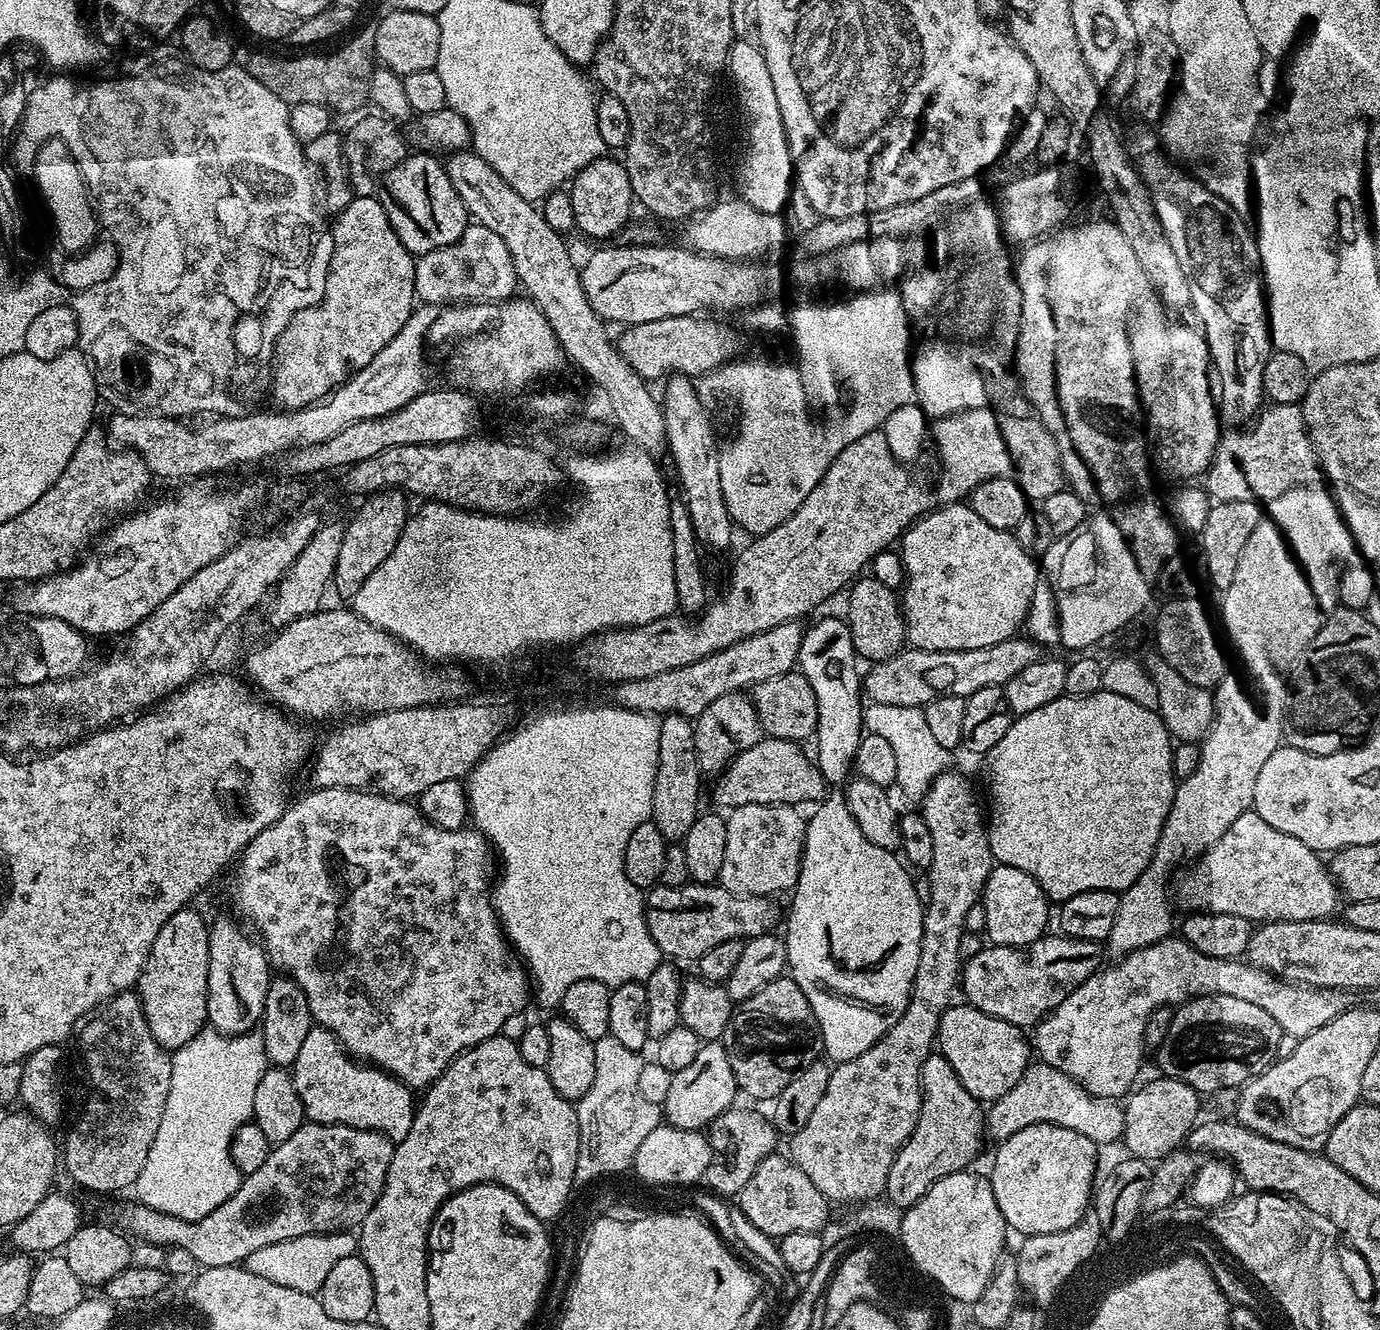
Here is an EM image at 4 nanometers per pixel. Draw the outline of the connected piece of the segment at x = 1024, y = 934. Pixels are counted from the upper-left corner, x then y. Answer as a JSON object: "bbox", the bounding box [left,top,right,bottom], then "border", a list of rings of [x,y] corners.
{"bbox":[982,864,1050,948],"border":[[[996,864],[988,875],[984,887],[982,903],[986,908],[986,924],[983,935],[989,945],[1001,944],[1007,948],[1027,948],[1045,935],[1048,924],[1048,907],[1050,901],[1044,891],[1030,878],[1030,874],[1022,874],[1022,870],[1014,870],[1014,866]]]}

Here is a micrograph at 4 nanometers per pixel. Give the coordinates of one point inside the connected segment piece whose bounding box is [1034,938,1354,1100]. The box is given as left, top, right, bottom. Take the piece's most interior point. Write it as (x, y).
(1096, 1035)

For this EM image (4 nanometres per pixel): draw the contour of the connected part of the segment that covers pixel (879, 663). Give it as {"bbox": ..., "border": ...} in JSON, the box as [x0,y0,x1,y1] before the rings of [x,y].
{"bbox":[862,634,1042,708],"border":[[[1017,634],[1011,640],[978,650],[946,650],[931,652],[911,646],[890,658],[877,660],[862,676],[862,692],[873,704],[918,708],[943,696],[963,696],[982,690],[982,686],[1003,686],[1026,666],[1034,666],[1042,658],[1041,645]]]}

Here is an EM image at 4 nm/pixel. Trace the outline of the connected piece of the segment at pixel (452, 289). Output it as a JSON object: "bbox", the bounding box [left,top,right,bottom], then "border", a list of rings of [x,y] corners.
{"bbox":[416,222,517,306],"border":[[[475,222],[469,223],[466,230],[450,246],[430,251],[416,260],[416,297],[428,306],[511,299],[517,288],[514,262],[505,242],[492,230]]]}

